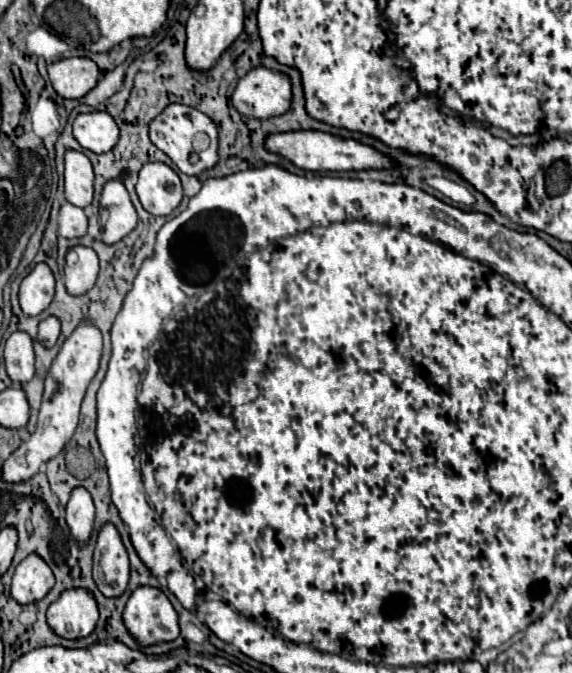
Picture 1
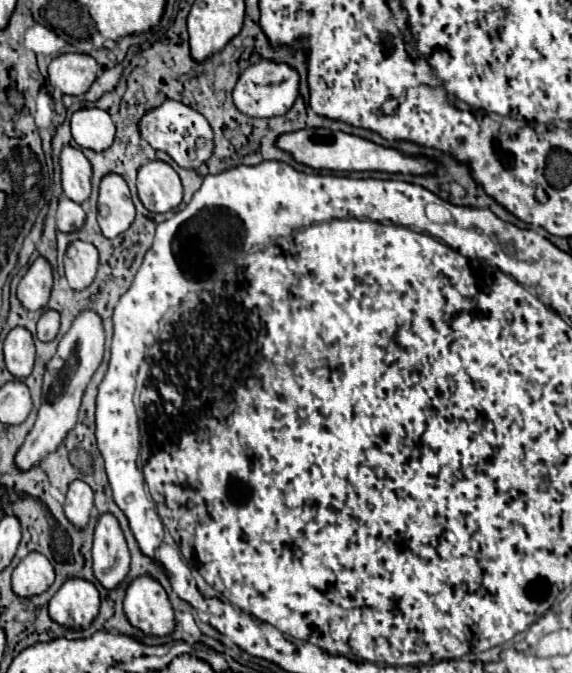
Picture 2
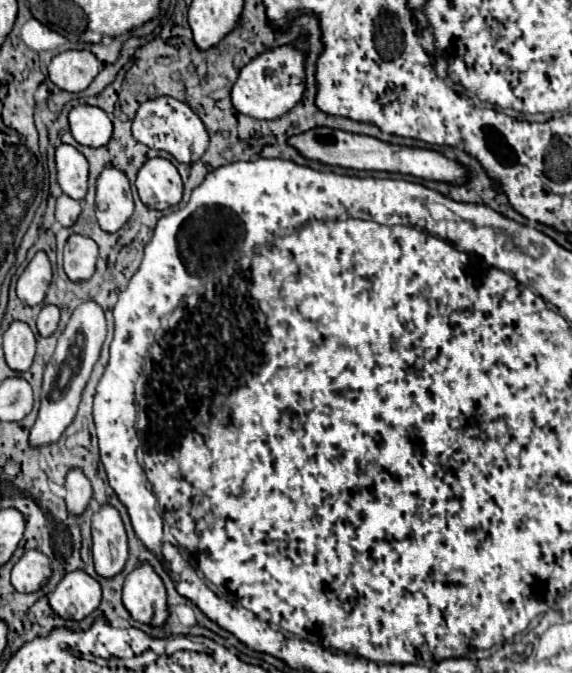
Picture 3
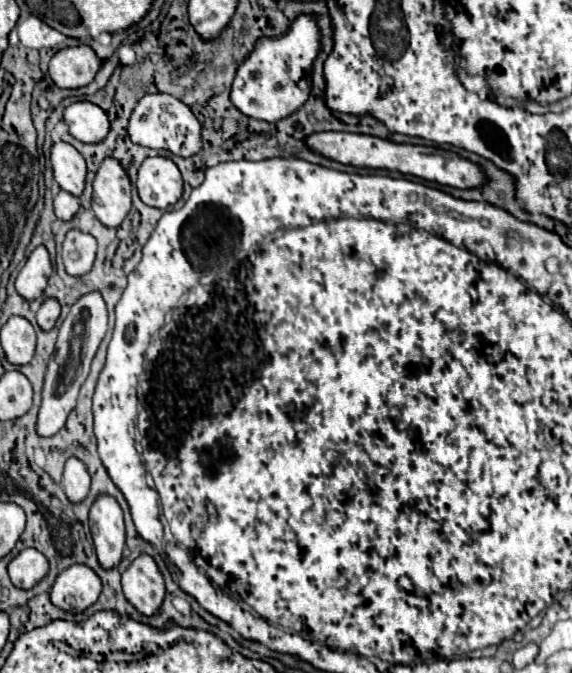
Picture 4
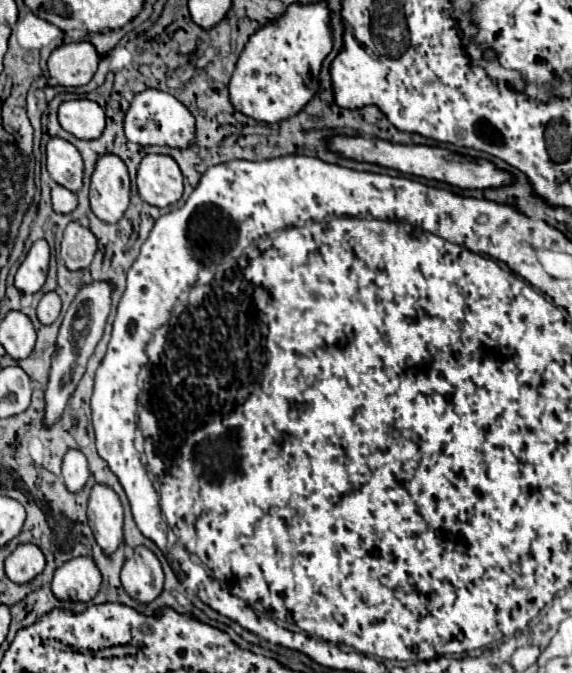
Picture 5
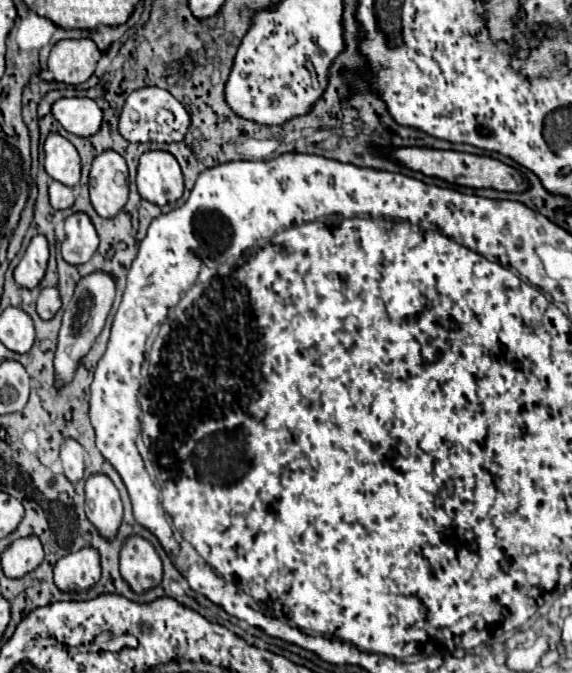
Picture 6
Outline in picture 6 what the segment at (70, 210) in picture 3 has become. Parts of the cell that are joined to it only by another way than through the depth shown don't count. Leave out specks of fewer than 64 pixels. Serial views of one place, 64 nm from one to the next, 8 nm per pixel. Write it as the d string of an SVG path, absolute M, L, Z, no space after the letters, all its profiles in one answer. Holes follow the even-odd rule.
M52 182L50 184L50 204L56 210L68 210L74 206L74 194L68 186L60 184L60 182Z

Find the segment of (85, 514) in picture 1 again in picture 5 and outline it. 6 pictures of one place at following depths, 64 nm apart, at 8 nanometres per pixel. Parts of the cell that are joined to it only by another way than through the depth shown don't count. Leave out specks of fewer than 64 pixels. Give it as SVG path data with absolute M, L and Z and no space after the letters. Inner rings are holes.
M70 450L62 462L62 480L68 492L78 494L86 486L88 478L90 478L90 470L84 454L80 450Z

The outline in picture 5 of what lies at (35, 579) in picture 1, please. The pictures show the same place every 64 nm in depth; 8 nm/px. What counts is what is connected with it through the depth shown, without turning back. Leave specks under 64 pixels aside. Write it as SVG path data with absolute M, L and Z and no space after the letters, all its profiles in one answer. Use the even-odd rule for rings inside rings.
M34 544L18 546L4 562L6 576L16 584L28 584L36 576L40 576L46 568L44 554Z

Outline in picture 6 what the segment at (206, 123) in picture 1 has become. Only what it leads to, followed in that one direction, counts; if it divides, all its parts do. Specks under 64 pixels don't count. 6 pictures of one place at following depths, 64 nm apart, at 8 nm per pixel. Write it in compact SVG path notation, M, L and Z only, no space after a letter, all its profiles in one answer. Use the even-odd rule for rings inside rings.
M140 88L126 98L126 104L120 114L120 134L128 142L182 142L190 128L190 116L186 108L162 88Z

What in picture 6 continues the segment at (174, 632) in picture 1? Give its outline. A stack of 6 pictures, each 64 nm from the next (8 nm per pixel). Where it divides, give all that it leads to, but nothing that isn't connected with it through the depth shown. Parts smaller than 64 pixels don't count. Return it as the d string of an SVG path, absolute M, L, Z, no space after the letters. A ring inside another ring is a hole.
M130 536L120 552L120 574L136 594L156 588L162 582L162 562L154 546L140 536Z

